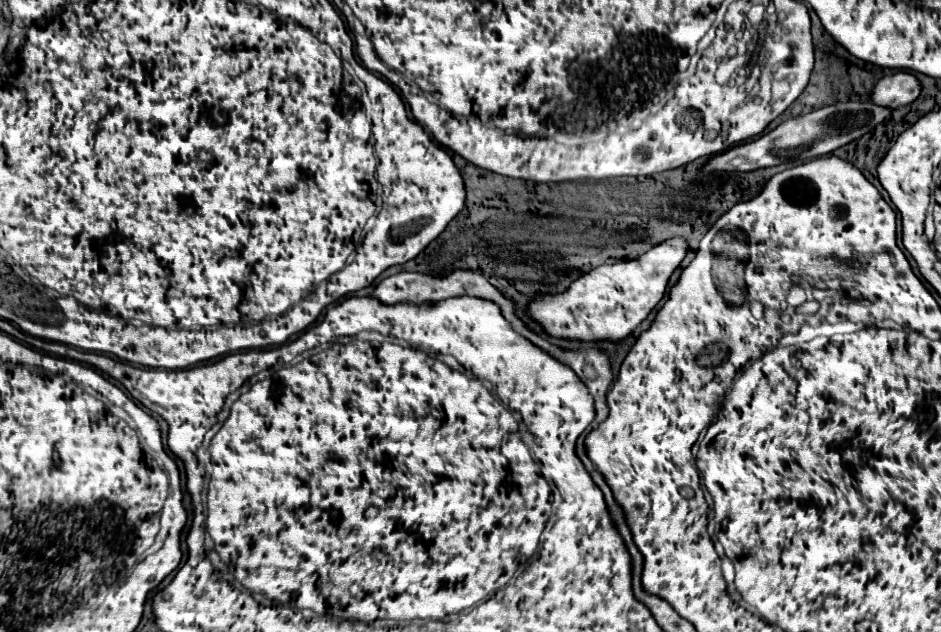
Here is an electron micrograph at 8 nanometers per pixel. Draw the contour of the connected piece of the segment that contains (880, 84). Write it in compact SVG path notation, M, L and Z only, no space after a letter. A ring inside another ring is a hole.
M896 72L882 76L874 84L870 92L870 102L882 108L896 110L898 106L914 102L918 96L920 96L920 82L916 80L916 76L908 72Z

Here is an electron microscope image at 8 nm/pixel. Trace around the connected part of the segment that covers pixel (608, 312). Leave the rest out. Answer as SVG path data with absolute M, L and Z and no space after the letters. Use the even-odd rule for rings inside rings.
M670 238L646 254L630 262L618 262L618 266L598 266L580 276L560 294L540 294L526 306L526 314L542 326L552 338L580 340L580 342L620 342L642 324L648 314L664 298L672 272L680 266L690 244L686 238Z

